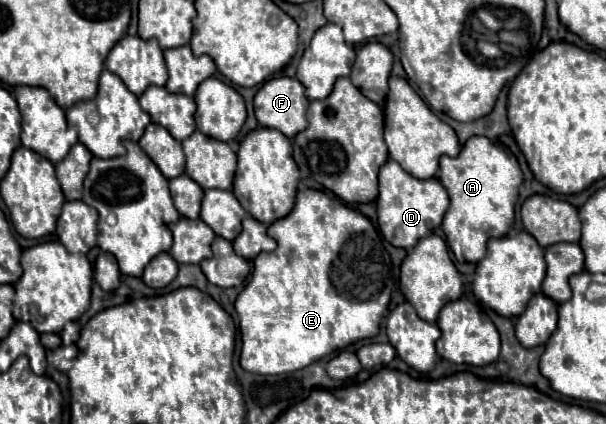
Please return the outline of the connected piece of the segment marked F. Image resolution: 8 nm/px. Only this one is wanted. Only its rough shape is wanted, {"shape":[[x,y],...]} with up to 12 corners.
{"shape":[[296,79],[266,81],[254,97],[262,127],[288,139],[308,127]]}

